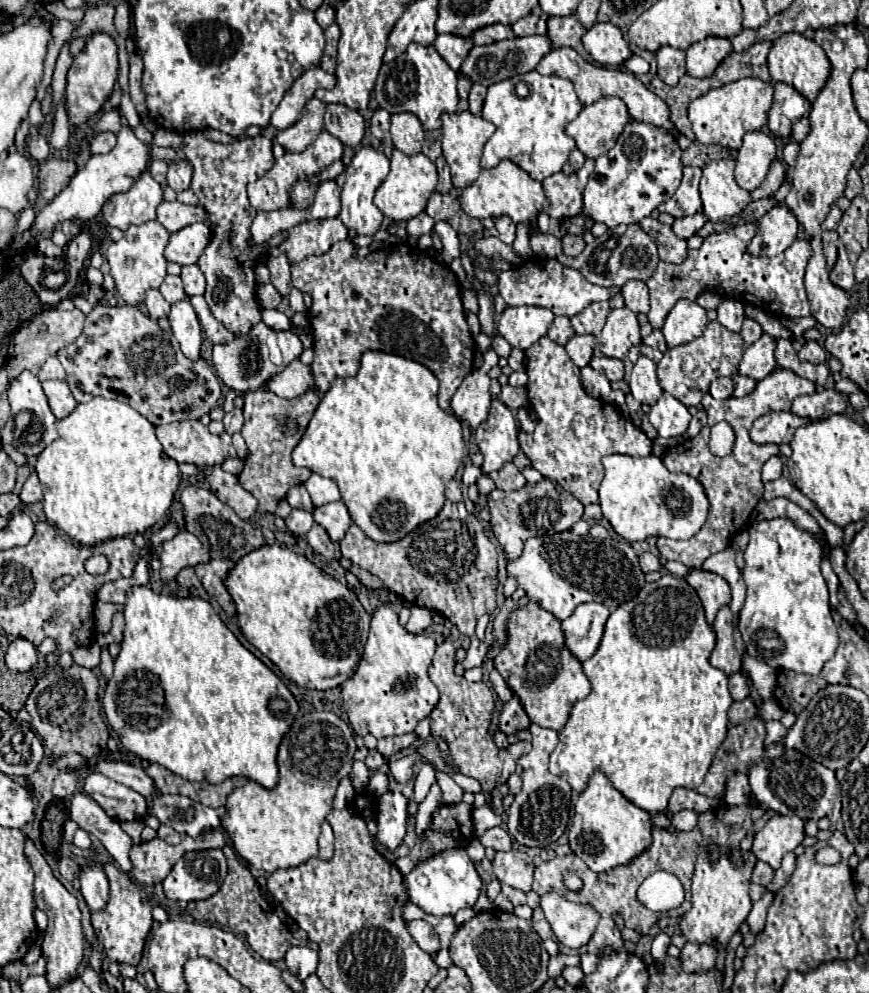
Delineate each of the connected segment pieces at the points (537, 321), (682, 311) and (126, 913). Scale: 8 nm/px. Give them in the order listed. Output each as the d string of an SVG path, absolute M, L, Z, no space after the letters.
M515 306L507 308L497 324L497 332L513 348L529 348L541 336L547 334L555 314L549 308L541 306Z
M679 300L669 316L665 318L665 324L661 328L669 348L689 344L691 340L699 338L707 326L707 310L701 308L693 300Z
M113 862L105 864L105 872L109 876L111 882L111 894L109 894L109 902L103 910L99 912L91 912L91 920L97 920L97 930L103 938L103 948L105 954L111 962L125 962L131 966L137 966L143 954L143 946L145 940L149 936L153 918L151 918L151 904L145 896L145 892L133 884L133 880L129 878L127 872L119 870Z

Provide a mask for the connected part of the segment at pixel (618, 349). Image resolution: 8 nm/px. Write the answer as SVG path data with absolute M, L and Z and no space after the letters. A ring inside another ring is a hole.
M627 308L611 310L599 336L599 350L609 358L625 358L629 348L641 340L637 316Z

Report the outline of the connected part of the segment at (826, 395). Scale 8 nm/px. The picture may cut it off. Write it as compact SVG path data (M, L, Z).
M825 388L821 392L815 392L813 396L799 396L797 400L793 400L791 412L807 418L827 418L831 414L845 414L847 400L833 388Z

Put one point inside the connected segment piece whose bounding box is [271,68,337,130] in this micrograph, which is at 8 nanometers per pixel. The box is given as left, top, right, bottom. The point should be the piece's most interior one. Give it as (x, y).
(289, 111)

